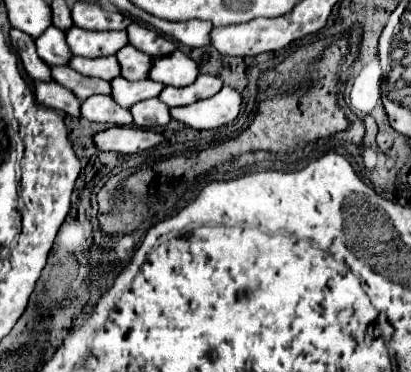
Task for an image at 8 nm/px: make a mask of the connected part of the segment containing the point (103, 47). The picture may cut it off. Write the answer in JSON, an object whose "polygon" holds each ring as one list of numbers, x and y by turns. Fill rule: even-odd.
{"polygon":[[71,27,65,35,73,55,81,55,81,57,117,55,117,51,129,43,125,31,95,31,93,33,93,31,81,31,79,27]]}

